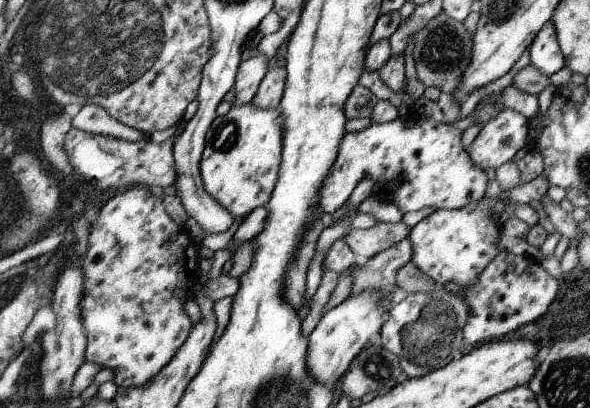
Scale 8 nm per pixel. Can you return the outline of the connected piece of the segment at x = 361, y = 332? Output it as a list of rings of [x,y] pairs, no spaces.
[[[364,291],[361,295],[348,297],[341,304],[326,312],[316,328],[307,336],[308,348],[305,367],[319,385],[334,390],[334,384],[346,374],[358,353],[369,344],[372,334],[380,332],[382,315],[388,311],[383,306],[381,293]]]

